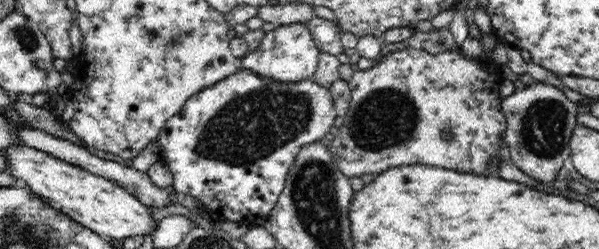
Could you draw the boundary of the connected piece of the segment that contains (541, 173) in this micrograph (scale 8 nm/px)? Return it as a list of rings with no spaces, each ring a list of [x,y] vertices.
[[[534,81],[524,89],[515,90],[510,96],[501,96],[499,105],[507,123],[505,138],[512,163],[539,182],[553,182],[563,168],[563,162],[570,157],[570,136],[574,127],[579,125],[577,104],[561,89]]]

